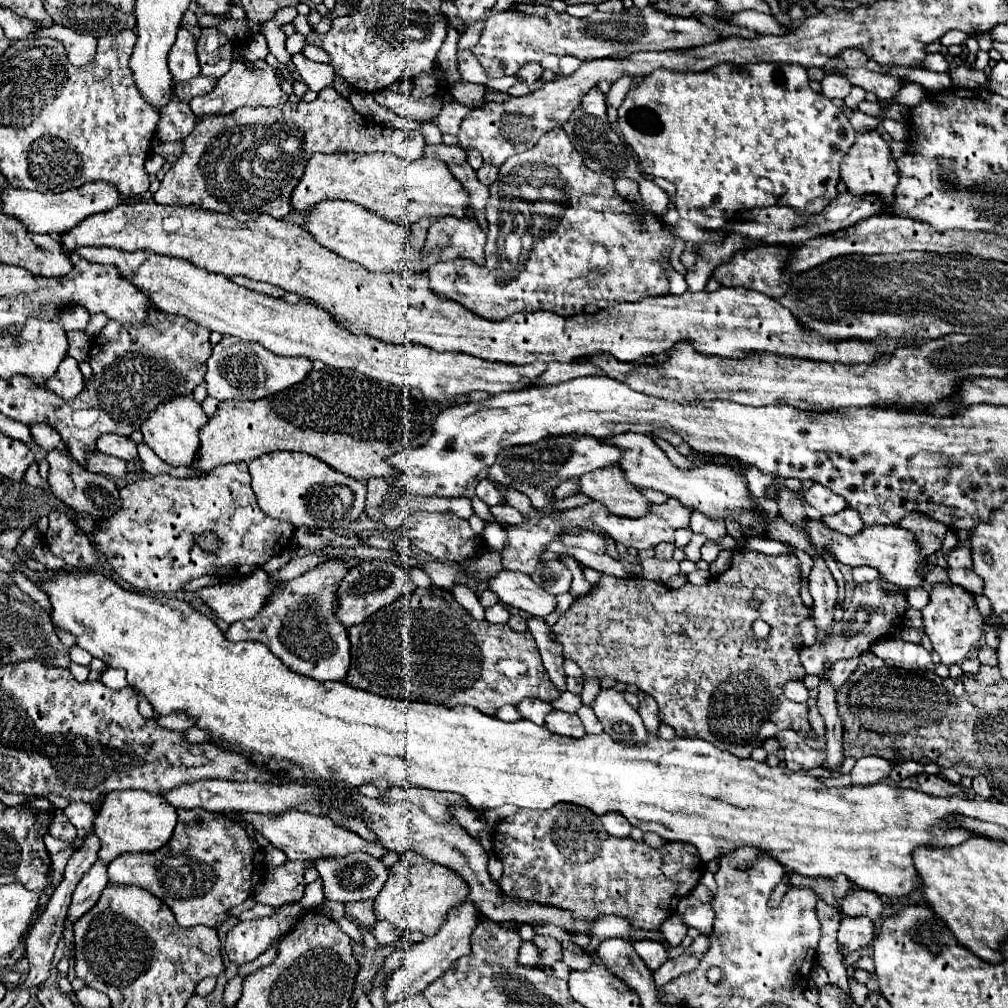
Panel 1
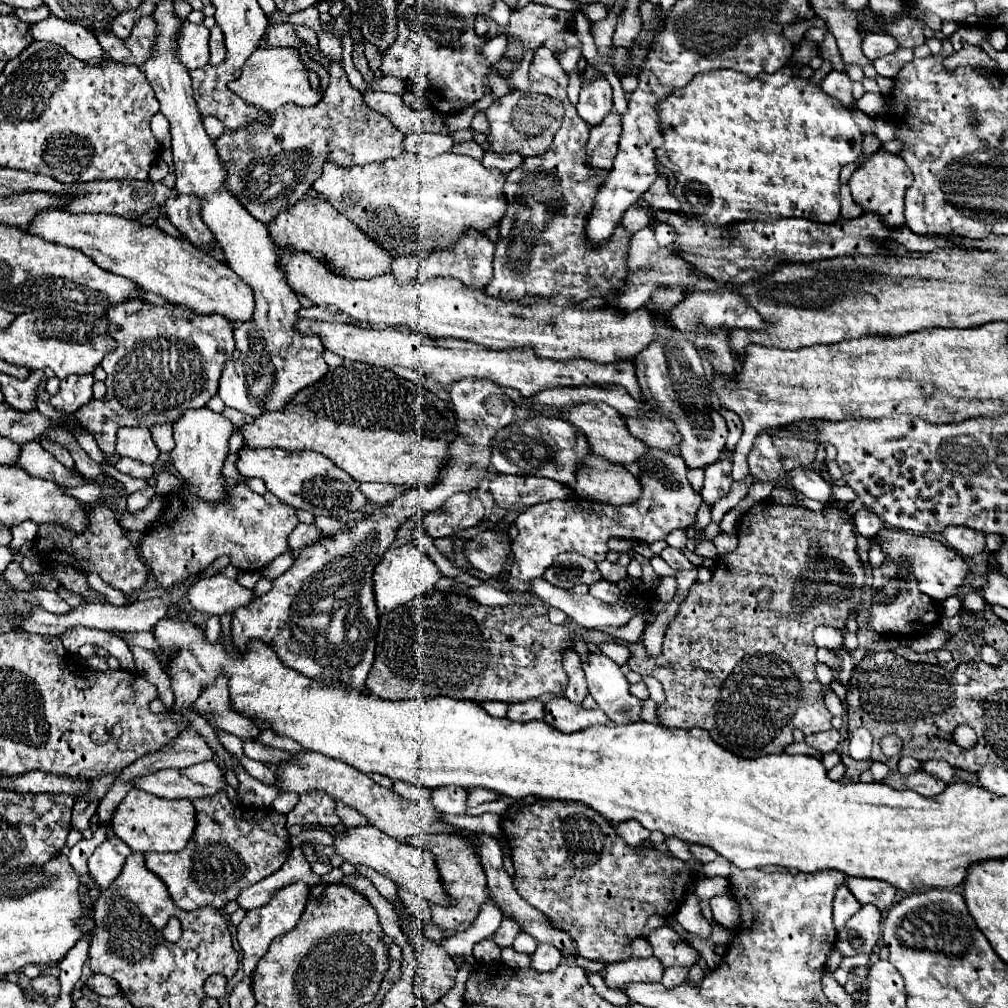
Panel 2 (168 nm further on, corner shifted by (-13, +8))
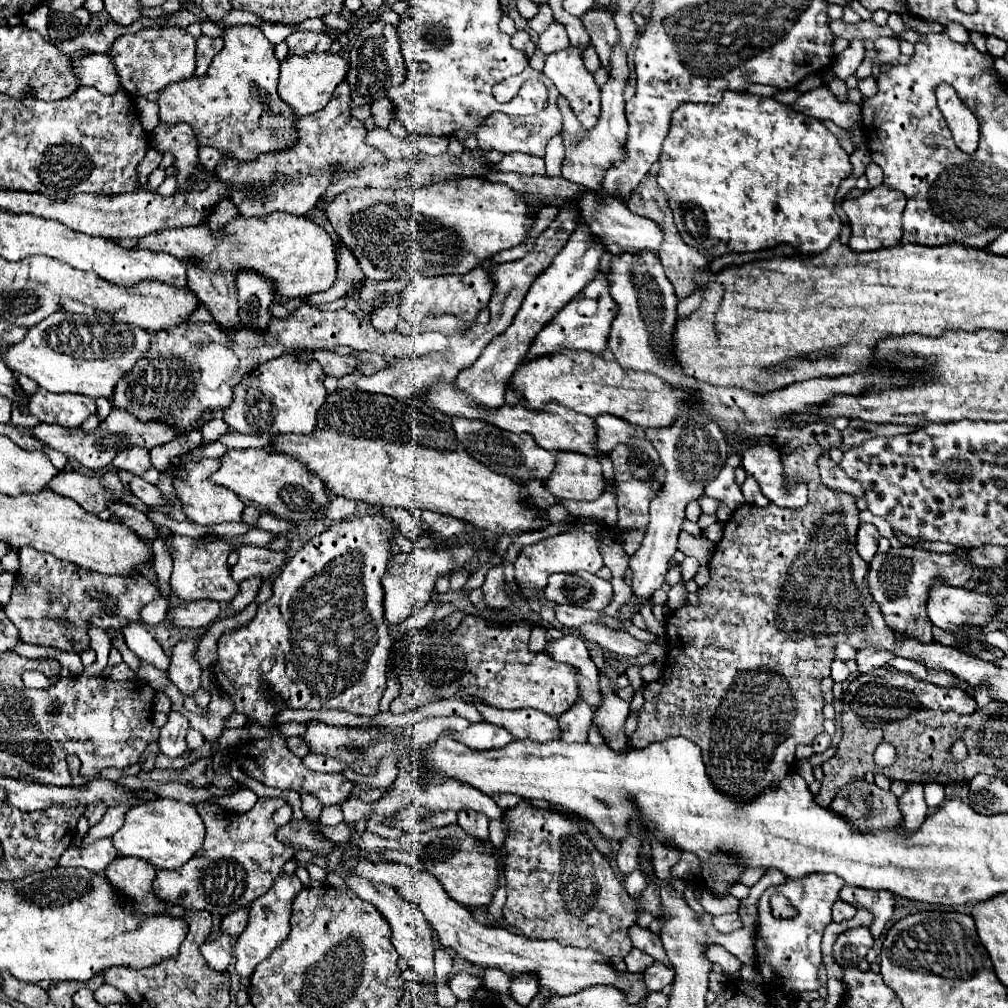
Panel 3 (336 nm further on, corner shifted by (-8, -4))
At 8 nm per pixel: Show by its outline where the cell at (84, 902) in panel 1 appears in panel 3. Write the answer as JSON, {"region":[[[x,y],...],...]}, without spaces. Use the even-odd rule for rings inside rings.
{"region":[[[104,837],[92,845],[70,845],[60,859],[62,867],[86,867],[94,873],[104,873],[106,865],[118,857],[112,839]]]}

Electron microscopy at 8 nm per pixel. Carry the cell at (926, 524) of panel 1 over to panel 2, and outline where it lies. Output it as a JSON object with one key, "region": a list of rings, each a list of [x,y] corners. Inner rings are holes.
{"region":[[[959,525],[945,527],[941,537],[951,549],[955,549],[961,555],[977,555],[985,547],[985,539],[981,531],[959,527]]]}

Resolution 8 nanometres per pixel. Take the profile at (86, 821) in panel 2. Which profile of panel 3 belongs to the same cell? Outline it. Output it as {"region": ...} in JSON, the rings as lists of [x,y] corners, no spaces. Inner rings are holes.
{"region":[[[92,803],[92,805],[88,805],[84,815],[88,817],[90,825],[96,825],[104,817],[104,813],[106,813],[106,805],[104,803]]]}

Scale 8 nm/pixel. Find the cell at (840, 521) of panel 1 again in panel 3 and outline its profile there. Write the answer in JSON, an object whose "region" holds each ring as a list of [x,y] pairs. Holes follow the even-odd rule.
{"region":[[[862,523],[862,525],[860,525],[856,549],[858,549],[858,555],[860,555],[866,563],[874,557],[876,549],[878,549],[878,539],[880,539],[880,535],[878,535],[876,525],[872,525],[872,523]]]}

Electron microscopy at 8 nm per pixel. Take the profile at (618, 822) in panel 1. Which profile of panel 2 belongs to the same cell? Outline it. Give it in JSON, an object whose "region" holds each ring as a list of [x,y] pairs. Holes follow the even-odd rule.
{"region":[[[635,819],[617,823],[615,829],[617,829],[617,833],[619,833],[629,845],[639,845],[641,841],[649,839],[649,831],[647,831],[639,821],[635,821]]]}

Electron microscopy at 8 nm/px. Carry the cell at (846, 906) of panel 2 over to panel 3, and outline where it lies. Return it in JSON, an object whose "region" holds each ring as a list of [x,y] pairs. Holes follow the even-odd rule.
{"region":[[[838,899],[838,901],[834,903],[832,913],[834,913],[834,921],[844,921],[844,919],[852,919],[854,913],[856,913],[856,909],[854,909],[852,905],[848,905],[848,903],[844,903],[844,901]]]}

